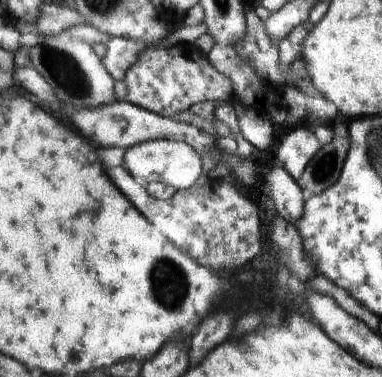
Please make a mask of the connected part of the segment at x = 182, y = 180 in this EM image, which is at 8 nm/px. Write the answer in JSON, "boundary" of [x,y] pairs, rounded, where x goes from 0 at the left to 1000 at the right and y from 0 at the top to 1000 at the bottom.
{"boundary":[[[419,366],[419,371],[385,374],[335,393],[325,408],[322,443],[353,477],[377,480],[380,493],[393,483],[429,483],[429,488],[445,488],[458,504],[476,507],[500,499],[513,477],[529,472],[529,438],[526,416],[487,377],[469,366],[450,371]]]}

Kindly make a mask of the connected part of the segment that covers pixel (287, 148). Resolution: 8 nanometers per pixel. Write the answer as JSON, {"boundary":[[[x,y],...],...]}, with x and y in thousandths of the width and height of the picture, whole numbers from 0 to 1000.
{"boundary":[[[814,329],[780,342],[759,340],[757,353],[736,369],[736,385],[723,403],[733,438],[785,493],[785,467],[838,395],[838,377],[827,371],[817,337]]]}

